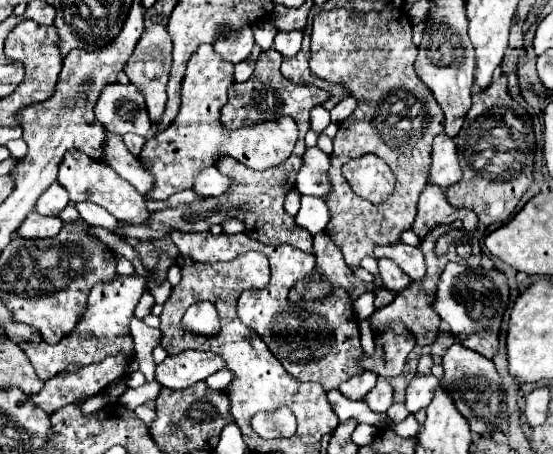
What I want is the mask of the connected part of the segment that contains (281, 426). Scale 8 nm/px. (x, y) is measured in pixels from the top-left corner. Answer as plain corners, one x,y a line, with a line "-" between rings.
283,406
274,412
258,412
252,418
252,428
262,436
262,438
284,438
292,436
296,432
296,418
292,410

